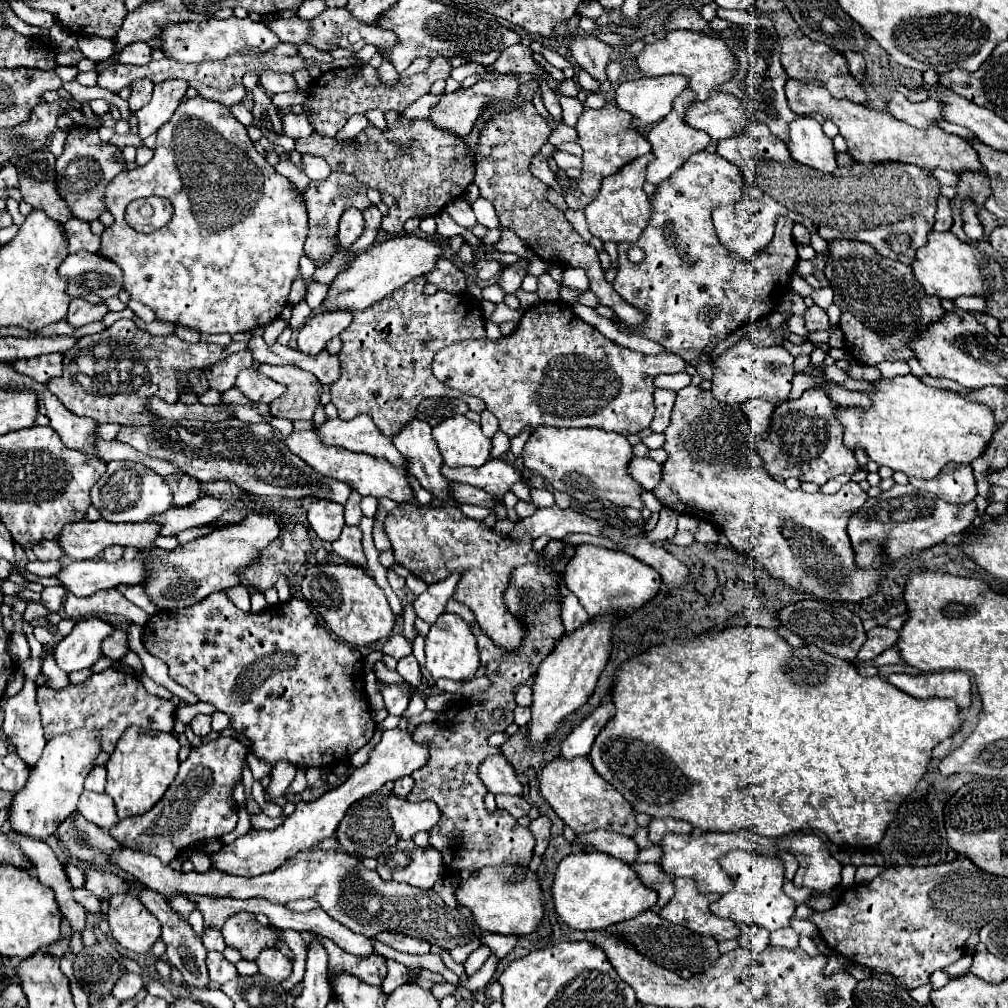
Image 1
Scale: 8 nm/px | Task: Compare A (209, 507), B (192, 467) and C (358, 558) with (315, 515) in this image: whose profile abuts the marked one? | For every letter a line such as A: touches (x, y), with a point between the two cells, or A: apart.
A: apart
B: touches (329, 500)
C: touches (339, 535)

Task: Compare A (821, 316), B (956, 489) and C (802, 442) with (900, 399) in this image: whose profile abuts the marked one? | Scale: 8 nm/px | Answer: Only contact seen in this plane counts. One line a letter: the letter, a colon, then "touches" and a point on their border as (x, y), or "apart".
A: apart
B: touches (939, 471)
C: touches (842, 430)

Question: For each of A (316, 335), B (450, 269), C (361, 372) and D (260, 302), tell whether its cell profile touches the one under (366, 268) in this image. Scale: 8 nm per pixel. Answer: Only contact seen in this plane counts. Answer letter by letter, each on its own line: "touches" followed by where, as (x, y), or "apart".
A: touches (335, 310)
B: touches (434, 267)
C: touches (388, 294)
D: apart

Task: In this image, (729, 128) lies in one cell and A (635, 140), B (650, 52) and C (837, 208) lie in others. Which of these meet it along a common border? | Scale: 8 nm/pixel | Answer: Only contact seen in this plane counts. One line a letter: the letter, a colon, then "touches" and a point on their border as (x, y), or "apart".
A: apart
B: touches (706, 98)
C: touches (737, 133)

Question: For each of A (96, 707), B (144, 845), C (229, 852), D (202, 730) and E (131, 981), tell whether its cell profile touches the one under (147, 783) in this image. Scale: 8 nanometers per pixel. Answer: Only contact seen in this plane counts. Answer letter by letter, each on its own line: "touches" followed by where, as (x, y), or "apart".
A: touches (140, 729)
B: touches (158, 800)
C: apart
D: apart
E: apart

